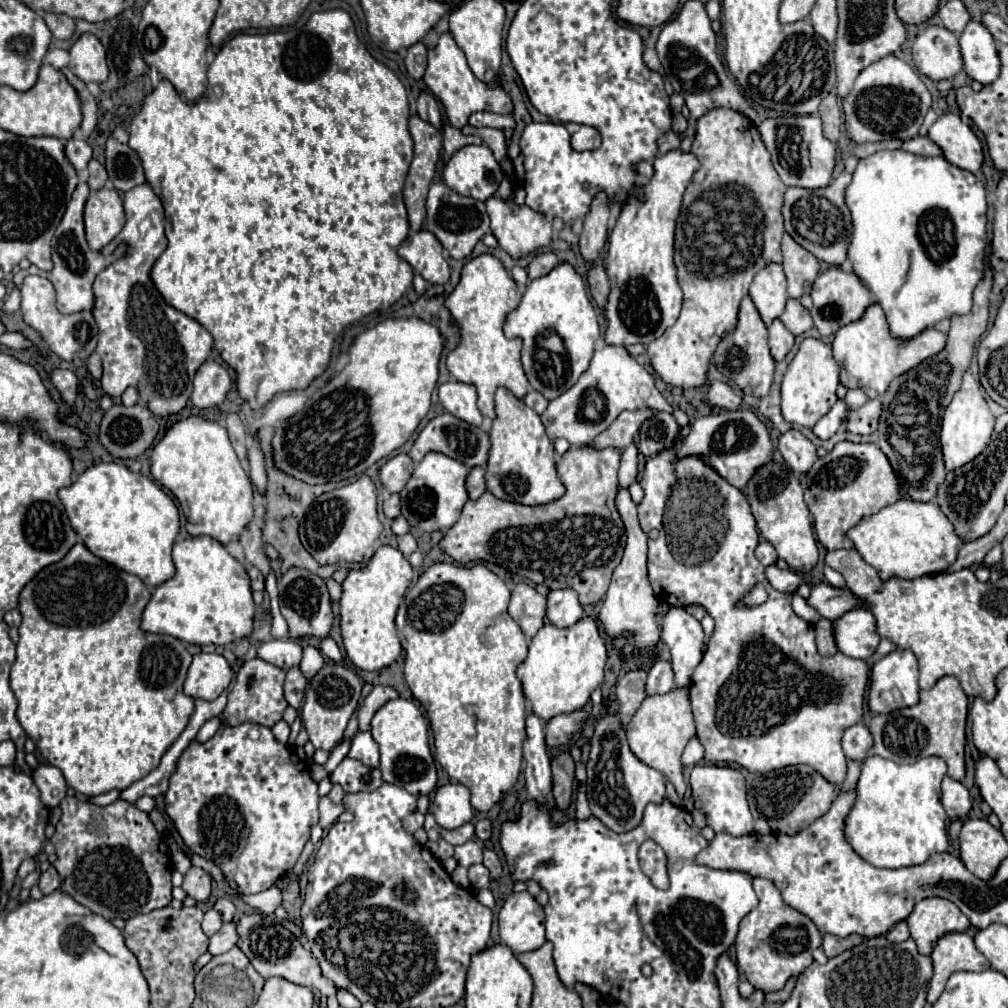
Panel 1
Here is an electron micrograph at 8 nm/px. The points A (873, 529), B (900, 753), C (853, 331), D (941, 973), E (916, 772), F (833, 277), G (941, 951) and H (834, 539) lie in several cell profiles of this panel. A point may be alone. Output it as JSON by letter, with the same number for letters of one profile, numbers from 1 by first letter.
{"A":1,"B":2,"C":3,"D":4,"E":5,"F":6,"G":4,"H":7}

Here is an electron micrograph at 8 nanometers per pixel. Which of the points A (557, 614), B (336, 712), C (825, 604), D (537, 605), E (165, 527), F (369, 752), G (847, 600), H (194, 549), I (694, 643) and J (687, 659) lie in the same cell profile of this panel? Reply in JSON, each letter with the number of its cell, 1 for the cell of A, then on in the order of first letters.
{"A":1,"B":2,"C":3,"D":4,"E":5,"F":6,"G":3,"H":7,"I":8,"J":8}

